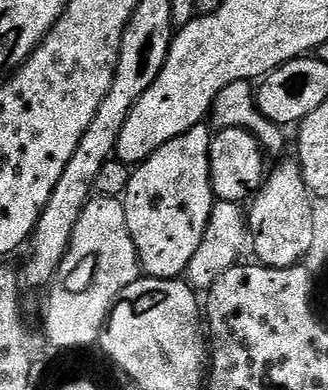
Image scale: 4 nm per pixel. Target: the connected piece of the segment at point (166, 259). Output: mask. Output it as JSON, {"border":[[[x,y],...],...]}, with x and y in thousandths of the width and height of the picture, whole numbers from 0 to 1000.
{"border":[[[637,315],[591,321],[573,338],[537,349],[534,359],[491,372],[463,400],[399,438],[390,482],[372,500],[372,521],[381,533],[381,562],[390,564],[393,600],[418,631],[430,695],[448,710],[546,715],[576,695],[582,667],[595,662],[610,626],[619,623],[659,515],[652,487],[643,482],[640,446],[646,354],[649,341]]]}

